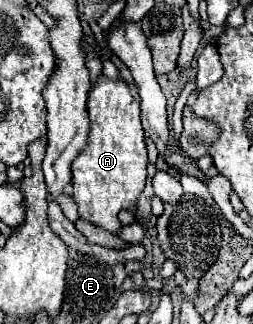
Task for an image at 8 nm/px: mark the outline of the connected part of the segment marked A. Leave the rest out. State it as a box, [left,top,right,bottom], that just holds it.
[72,76,148,234]

